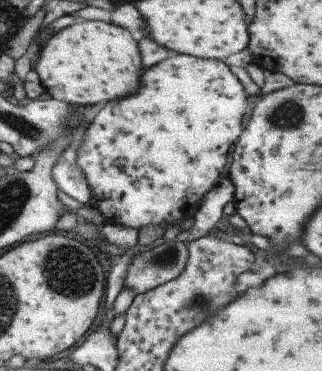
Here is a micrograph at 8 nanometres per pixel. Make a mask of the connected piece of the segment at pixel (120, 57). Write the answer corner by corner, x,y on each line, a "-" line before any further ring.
85,20
55,32
42,47
35,66
39,80
55,99
72,106
117,102
144,85
144,57
133,34
111,22

